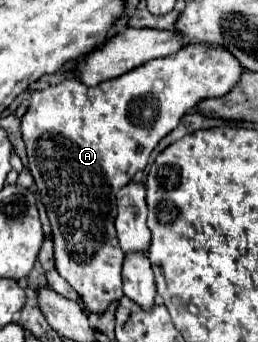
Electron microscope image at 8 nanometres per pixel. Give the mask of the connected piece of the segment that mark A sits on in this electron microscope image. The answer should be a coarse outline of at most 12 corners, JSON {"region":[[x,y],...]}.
{"region":[[189,44],[31,94],[29,170],[55,268],[123,296],[117,192],[241,64]]}

